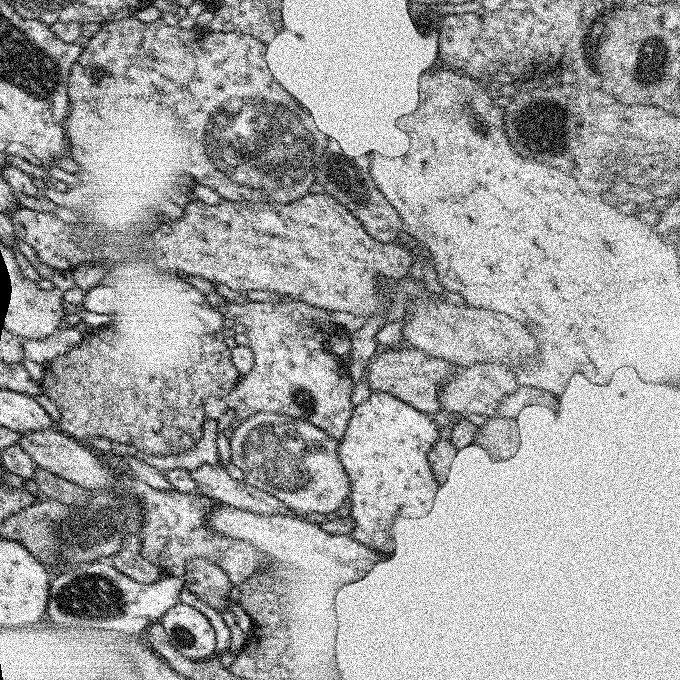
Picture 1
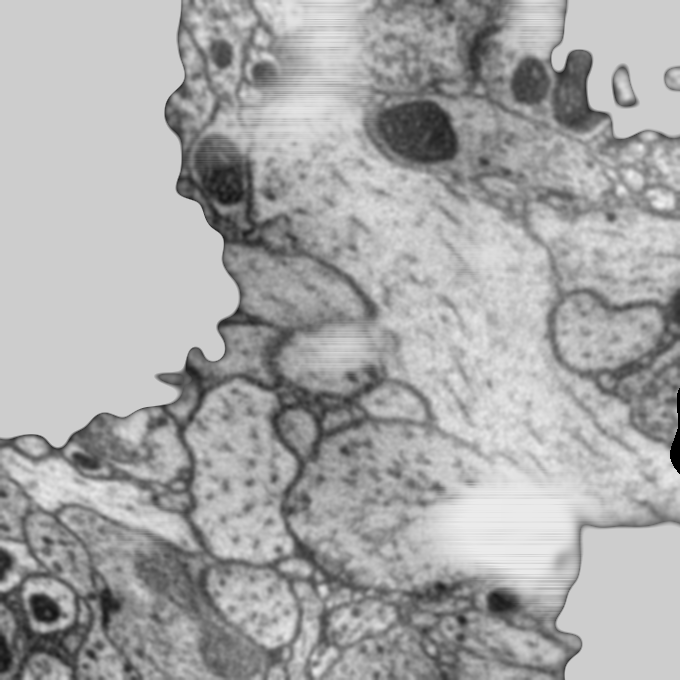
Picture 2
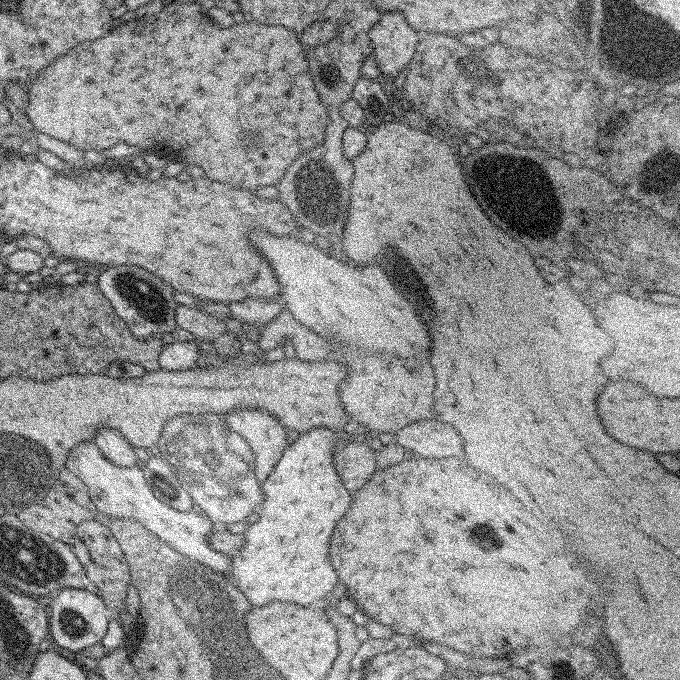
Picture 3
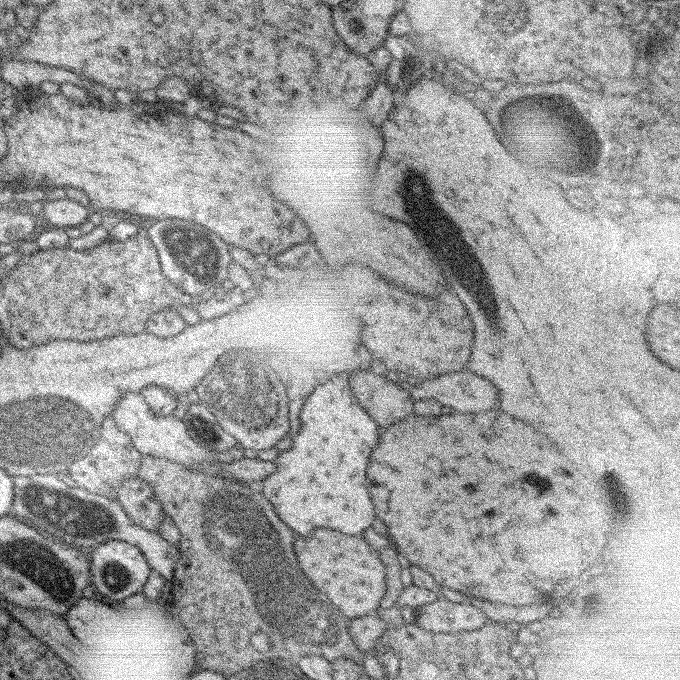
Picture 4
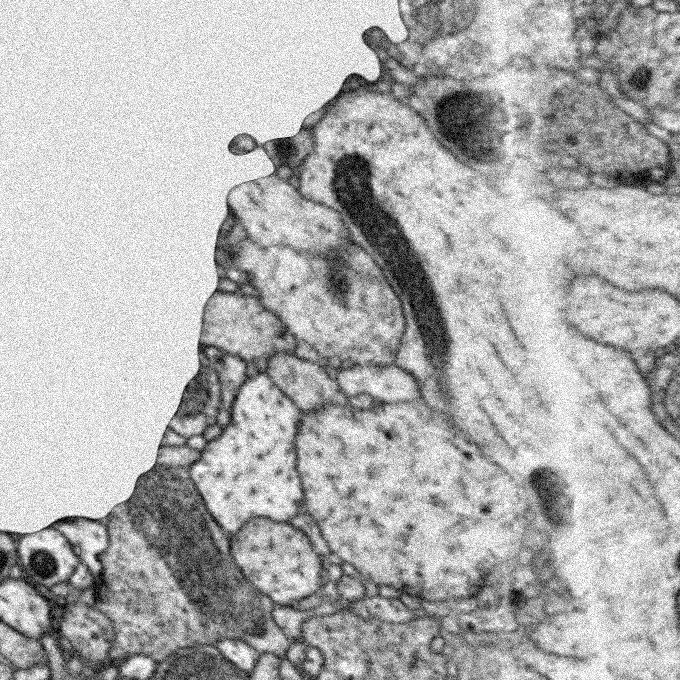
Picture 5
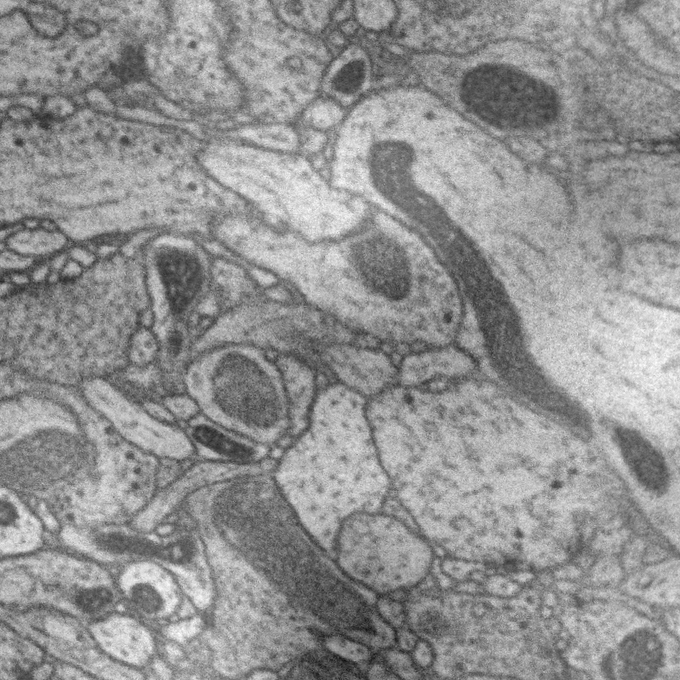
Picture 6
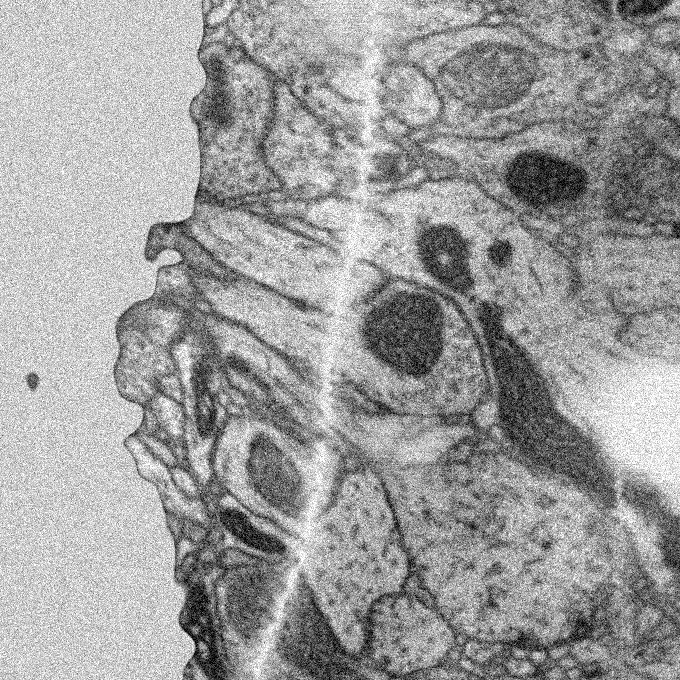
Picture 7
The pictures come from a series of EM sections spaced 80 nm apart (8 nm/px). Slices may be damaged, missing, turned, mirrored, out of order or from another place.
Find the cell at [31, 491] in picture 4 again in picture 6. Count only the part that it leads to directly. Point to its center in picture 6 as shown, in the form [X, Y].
[182, 554]

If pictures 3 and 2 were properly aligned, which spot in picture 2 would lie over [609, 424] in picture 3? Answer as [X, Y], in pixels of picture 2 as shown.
[555, 345]

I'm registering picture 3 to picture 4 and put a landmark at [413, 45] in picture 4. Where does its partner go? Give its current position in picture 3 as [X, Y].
[379, 95]

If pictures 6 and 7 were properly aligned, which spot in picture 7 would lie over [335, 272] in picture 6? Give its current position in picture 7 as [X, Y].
[360, 345]

